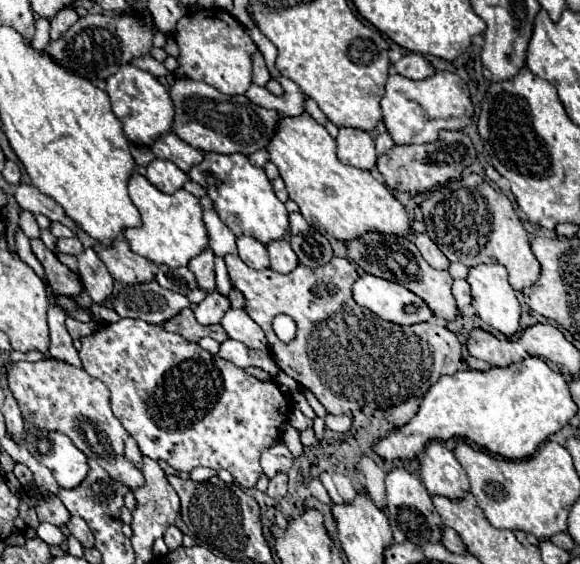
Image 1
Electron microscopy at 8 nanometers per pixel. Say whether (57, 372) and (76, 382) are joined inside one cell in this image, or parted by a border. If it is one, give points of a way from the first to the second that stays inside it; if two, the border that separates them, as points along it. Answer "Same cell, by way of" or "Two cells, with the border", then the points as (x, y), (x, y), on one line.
Same cell, by way of (68, 376)

